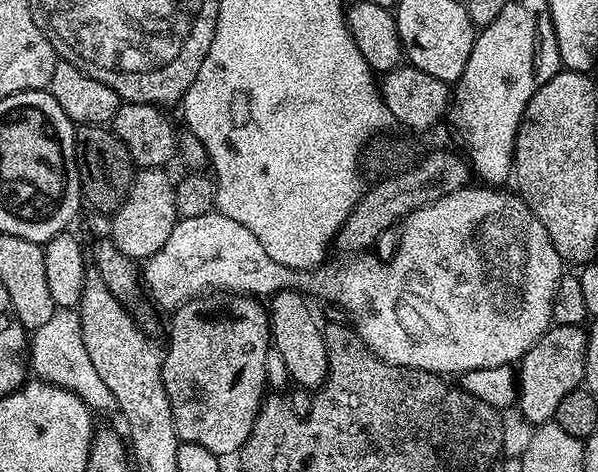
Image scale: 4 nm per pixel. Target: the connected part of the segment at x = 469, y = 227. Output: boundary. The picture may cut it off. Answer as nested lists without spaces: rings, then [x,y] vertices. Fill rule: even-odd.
[[[489,185],[473,186],[460,187],[458,191],[447,193],[433,203],[416,207],[410,215],[406,215],[399,224],[401,236],[397,239],[397,252],[390,257],[389,263],[380,263],[373,253],[357,253],[346,258],[349,260],[339,264],[338,267],[318,265],[307,271],[296,271],[287,265],[279,265],[279,261],[271,261],[271,257],[267,257],[267,253],[263,253],[263,245],[259,245],[259,237],[255,237],[255,233],[251,233],[251,229],[239,225],[239,221],[231,221],[231,217],[220,213],[210,213],[203,217],[178,218],[175,229],[171,229],[171,237],[167,237],[167,245],[163,245],[163,249],[159,249],[159,253],[155,253],[144,264],[143,287],[148,298],[162,312],[165,310],[166,313],[176,311],[188,299],[200,297],[209,292],[271,297],[277,291],[300,289],[310,296],[312,296],[311,294],[318,295],[319,298],[326,299],[329,303],[338,303],[353,318],[351,326],[357,332],[357,336],[383,363],[390,363],[396,367],[414,367],[416,371],[432,371],[434,375],[442,377],[453,377],[449,375],[457,377],[475,369],[508,367],[520,361],[529,352],[531,345],[535,345],[535,341],[539,341],[539,337],[543,337],[543,333],[549,330],[553,323],[553,298],[557,292],[557,282],[560,281],[563,274],[563,261],[559,257],[559,253],[555,253],[555,245],[551,245],[551,237],[547,237],[547,229],[543,229],[543,225],[539,225],[539,221],[531,213],[531,209],[520,197],[516,194],[508,195],[505,189],[494,189]]]

